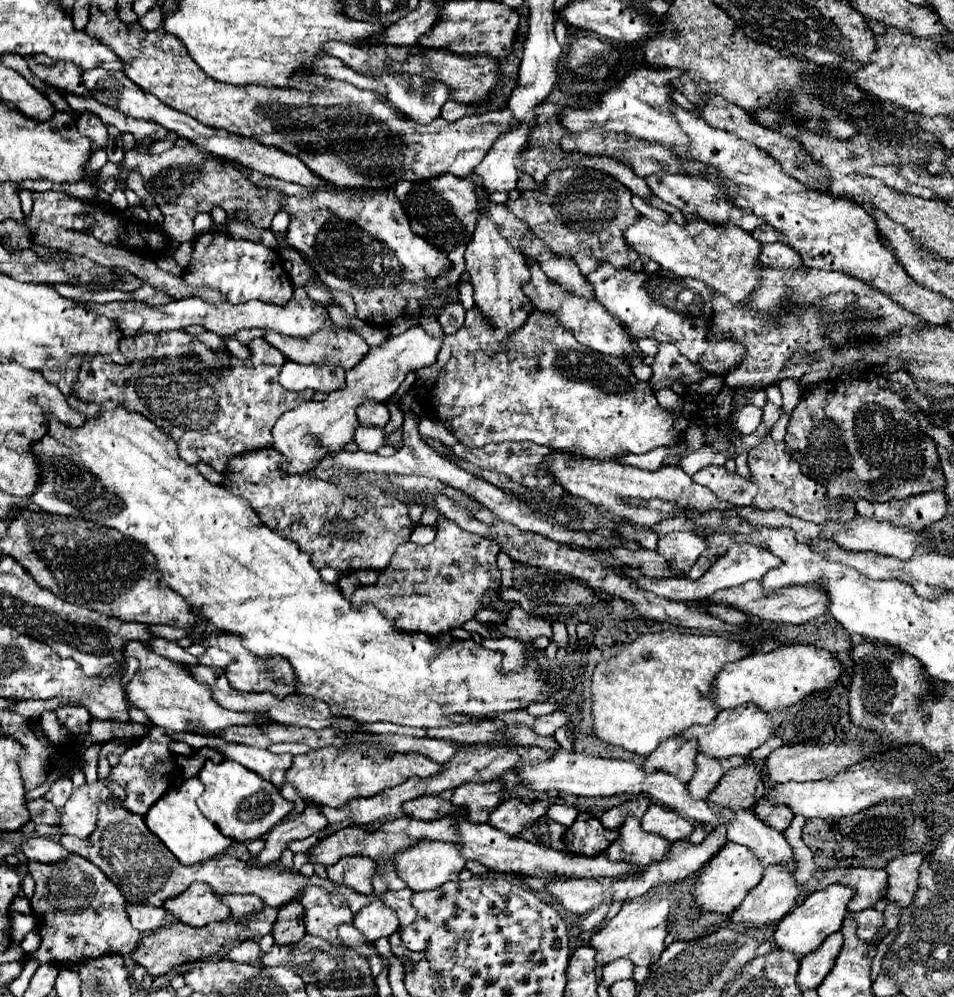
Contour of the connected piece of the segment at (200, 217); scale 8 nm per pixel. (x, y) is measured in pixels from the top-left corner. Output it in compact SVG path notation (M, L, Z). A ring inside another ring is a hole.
M199 213L194 219L194 230L197 234L206 233L211 230L212 217L208 213Z

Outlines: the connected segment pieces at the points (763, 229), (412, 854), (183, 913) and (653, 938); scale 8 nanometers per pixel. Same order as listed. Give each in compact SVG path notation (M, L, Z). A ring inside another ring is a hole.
M760 225L752 231L752 237L760 243L772 243L772 241L780 241L780 243L786 243L784 235L780 235L780 231L776 231L772 225Z
M420 841L416 847L402 851L396 855L396 871L398 877L412 889L412 891L428 891L436 889L448 881L458 881L460 871L466 869L466 861L460 853L460 845L444 843L444 841Z
M192 883L184 893L168 899L164 909L192 927L204 927L212 921L224 921L230 917L230 907L226 907L222 895L204 883Z
M640 899L626 901L620 913L610 919L600 931L596 931L590 939L590 945L596 949L596 961L608 963L618 957L628 957L634 965L652 965L660 959L664 951L666 929L670 923L672 903L668 899Z

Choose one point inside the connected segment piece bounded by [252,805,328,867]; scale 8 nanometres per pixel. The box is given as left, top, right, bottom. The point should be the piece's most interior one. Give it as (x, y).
(291, 829)

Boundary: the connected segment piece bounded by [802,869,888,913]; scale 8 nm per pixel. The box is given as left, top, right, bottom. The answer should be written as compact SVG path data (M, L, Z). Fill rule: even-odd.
M830 869L828 873L814 873L802 883L802 893L818 891L830 883L844 883L856 889L854 899L848 903L848 911L858 913L874 907L886 893L886 871L884 869Z

